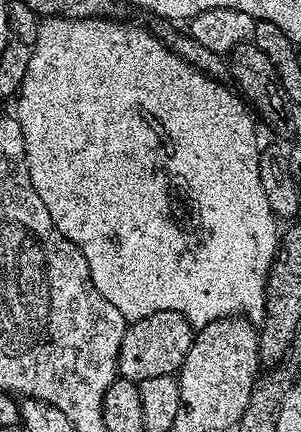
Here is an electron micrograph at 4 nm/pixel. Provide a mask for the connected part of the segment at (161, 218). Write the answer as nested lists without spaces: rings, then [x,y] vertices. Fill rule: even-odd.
[[[50,17],[38,28],[32,61],[28,61],[28,73],[24,73],[22,90],[16,96],[16,117],[20,121],[20,129],[24,129],[30,184],[34,186],[41,201],[44,201],[44,209],[48,209],[58,232],[83,251],[89,273],[93,274],[95,283],[98,283],[105,304],[127,320],[173,313],[182,316],[191,326],[203,327],[218,319],[239,314],[248,297],[261,295],[270,263],[274,254],[280,251],[280,230],[276,225],[276,216],[269,209],[260,187],[260,177],[257,176],[260,147],[254,140],[251,112],[247,104],[229,86],[226,87],[213,83],[196,68],[189,67],[180,56],[162,47],[160,40],[153,39],[148,32],[138,27],[109,23],[106,17]]]

